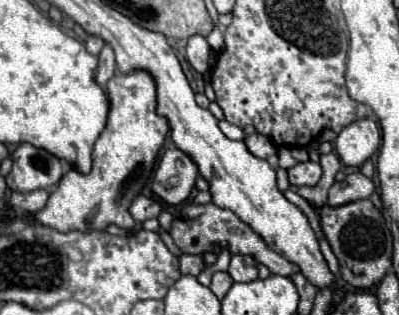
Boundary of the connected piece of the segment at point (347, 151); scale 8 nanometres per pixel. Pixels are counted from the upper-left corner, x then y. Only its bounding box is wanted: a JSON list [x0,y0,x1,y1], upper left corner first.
[335,120,379,166]

